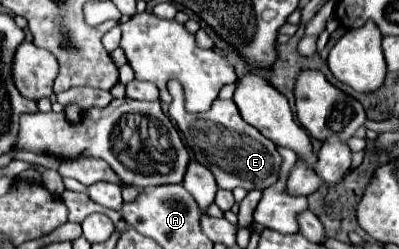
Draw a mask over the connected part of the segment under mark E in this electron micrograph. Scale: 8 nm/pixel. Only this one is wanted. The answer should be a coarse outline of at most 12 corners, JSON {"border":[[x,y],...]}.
{"border":[[172,79],[171,118],[219,188],[265,190],[279,180],[275,144],[233,100],[185,110]]}

